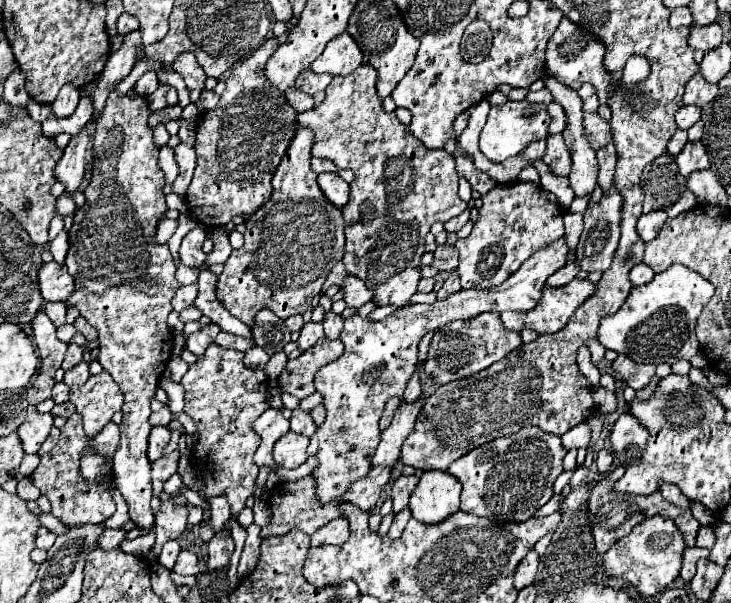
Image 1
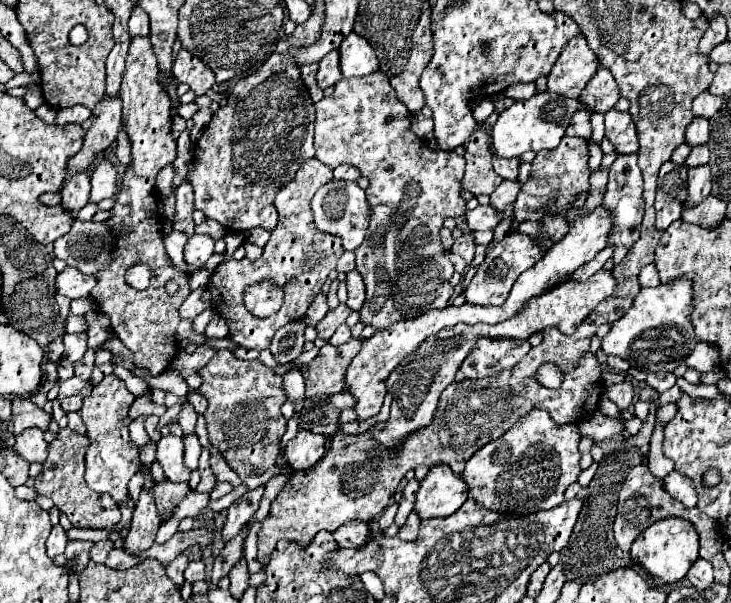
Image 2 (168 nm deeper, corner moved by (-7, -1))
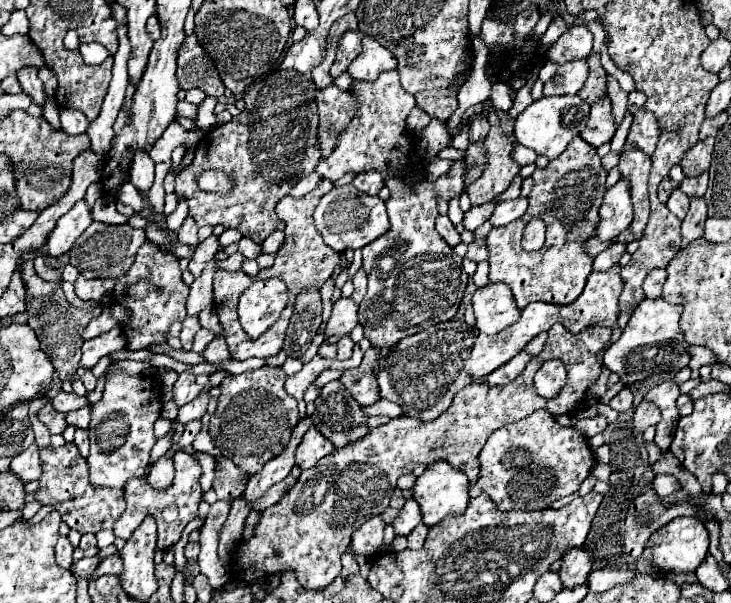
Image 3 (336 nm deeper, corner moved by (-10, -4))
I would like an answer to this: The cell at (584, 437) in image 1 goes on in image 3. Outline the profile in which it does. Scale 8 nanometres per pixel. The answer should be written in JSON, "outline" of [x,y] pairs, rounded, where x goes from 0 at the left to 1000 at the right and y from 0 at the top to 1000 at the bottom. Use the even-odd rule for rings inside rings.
{"outline":[[[881,663],[881,667],[876,667],[876,673],[867,683],[867,710],[876,713],[876,716],[881,716],[886,706],[900,703],[903,693],[906,693],[903,690],[903,677],[895,667]]]}

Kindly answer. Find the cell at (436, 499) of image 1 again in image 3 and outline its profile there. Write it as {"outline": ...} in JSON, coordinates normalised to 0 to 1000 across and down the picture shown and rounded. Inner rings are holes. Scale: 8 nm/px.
{"outline":[[[599,763],[588,769],[564,809],[566,829],[575,836],[577,866],[588,876],[616,852],[629,852],[640,839],[640,793],[618,769]]]}

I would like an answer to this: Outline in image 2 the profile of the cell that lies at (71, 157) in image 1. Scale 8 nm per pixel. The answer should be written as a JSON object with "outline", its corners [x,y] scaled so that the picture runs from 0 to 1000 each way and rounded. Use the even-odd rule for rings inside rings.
{"outline":[[[122,280],[116,284],[108,284],[97,294],[92,294],[86,300],[86,310],[83,310],[83,323],[86,323],[86,333],[83,333],[83,343],[100,350],[100,357],[105,357],[105,350],[119,340],[122,333],[122,317],[124,317],[124,307],[122,307]]]}

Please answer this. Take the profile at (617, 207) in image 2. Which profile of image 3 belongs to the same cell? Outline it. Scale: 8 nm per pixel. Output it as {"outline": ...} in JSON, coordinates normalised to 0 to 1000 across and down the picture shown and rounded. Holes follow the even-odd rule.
{"outline":[[[856,239],[848,255],[845,279],[848,279],[851,295],[862,299],[862,318],[865,318],[865,335],[867,335],[867,365],[862,378],[873,398],[889,358],[889,335],[886,335],[889,259],[884,259],[876,245]]]}

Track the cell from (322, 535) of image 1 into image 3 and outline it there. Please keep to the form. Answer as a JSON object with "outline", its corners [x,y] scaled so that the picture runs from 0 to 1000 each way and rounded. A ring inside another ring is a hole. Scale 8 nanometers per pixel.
{"outline":[[[512,856],[503,866],[498,866],[495,876],[490,876],[487,886],[482,889],[482,905],[479,905],[482,915],[512,922],[523,905],[525,872],[528,872],[528,866],[523,862],[523,856]]]}

